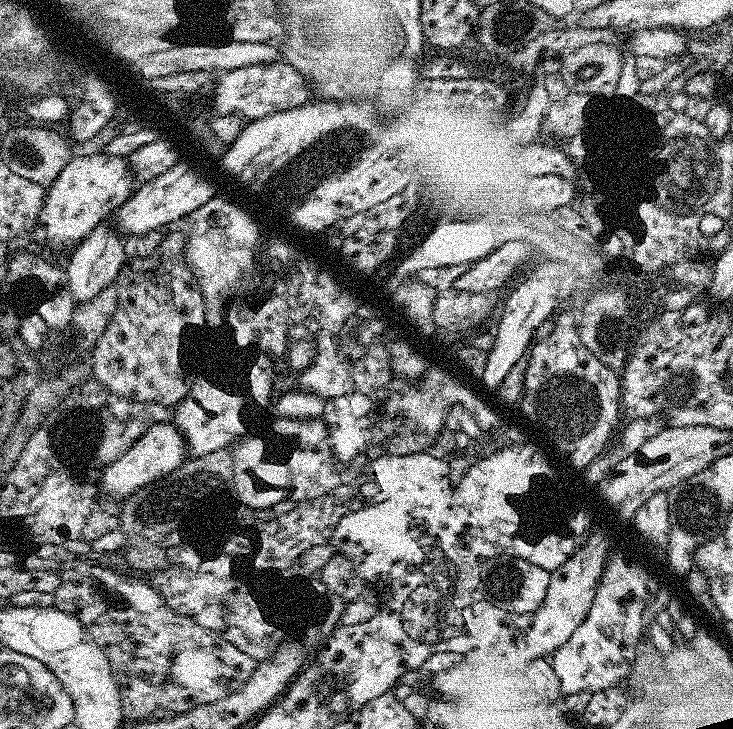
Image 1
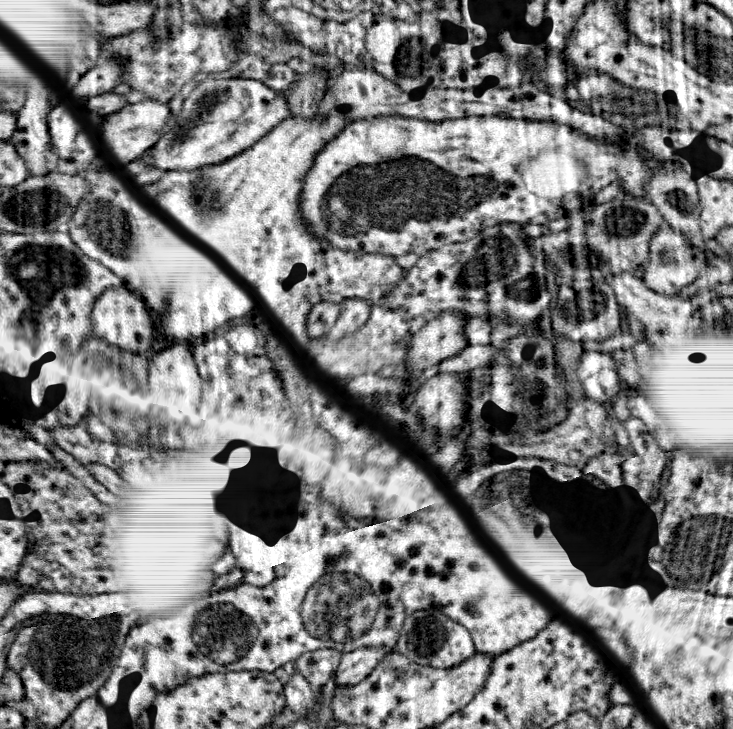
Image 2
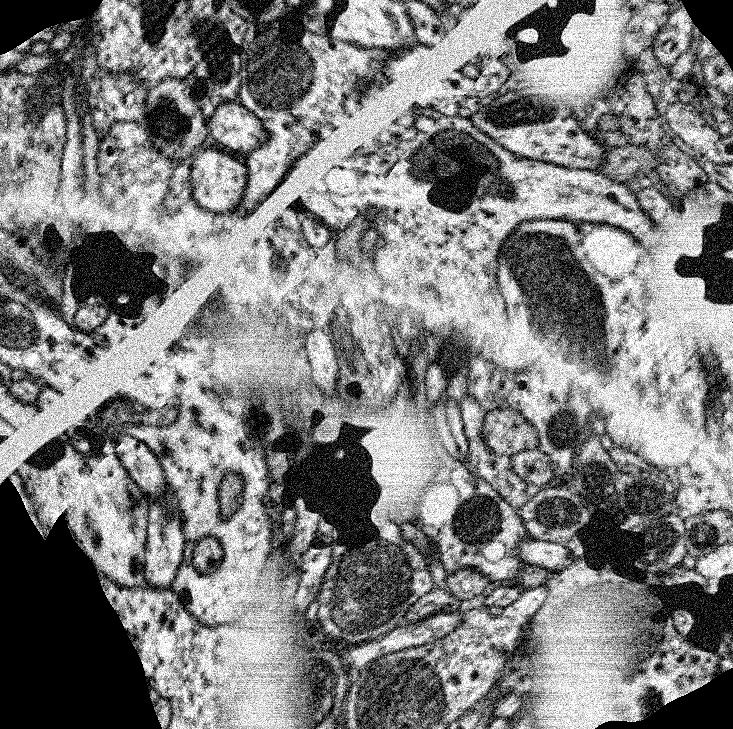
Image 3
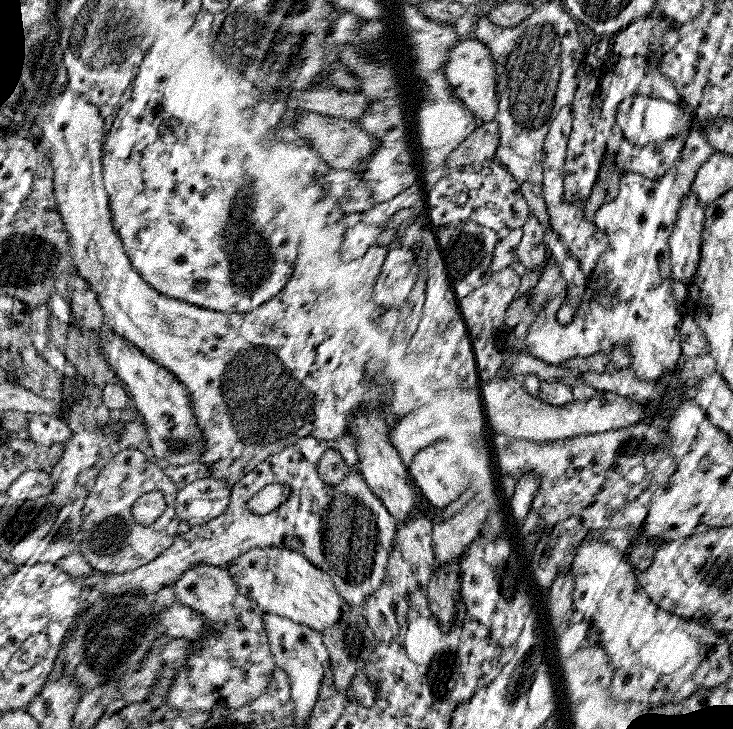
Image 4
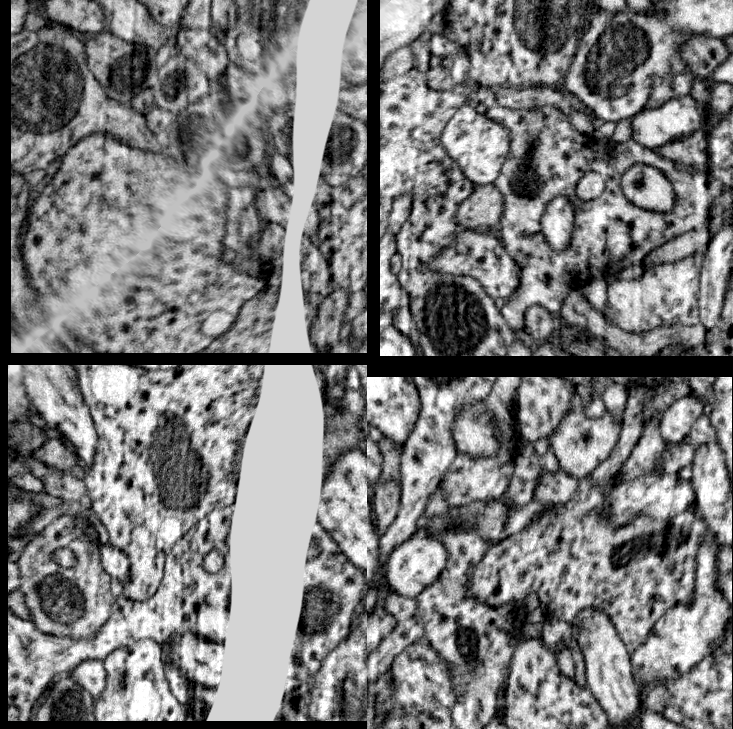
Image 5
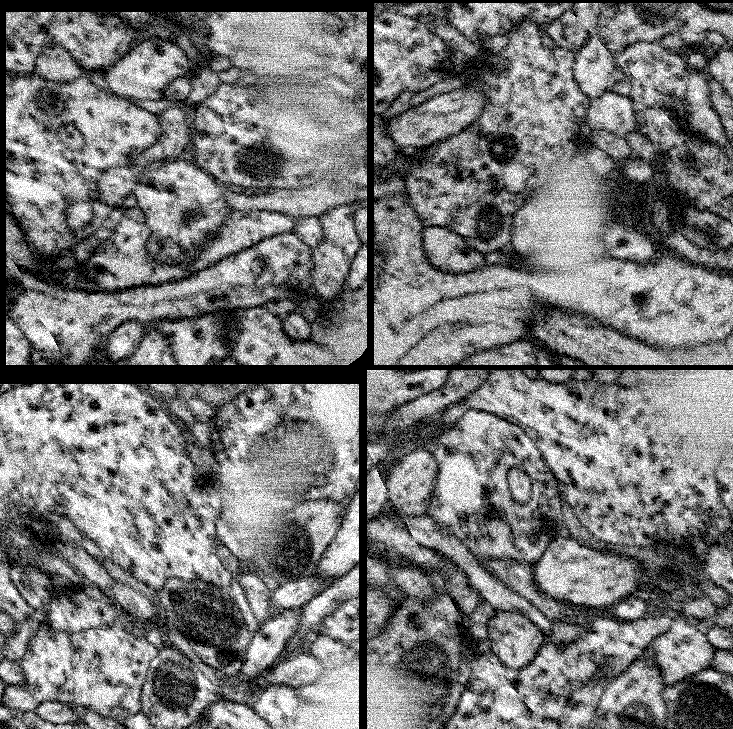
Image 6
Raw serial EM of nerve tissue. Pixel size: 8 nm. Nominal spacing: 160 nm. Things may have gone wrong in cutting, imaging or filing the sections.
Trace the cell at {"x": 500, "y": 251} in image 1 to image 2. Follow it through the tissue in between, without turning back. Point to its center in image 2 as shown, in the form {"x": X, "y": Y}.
{"x": 474, "y": 357}

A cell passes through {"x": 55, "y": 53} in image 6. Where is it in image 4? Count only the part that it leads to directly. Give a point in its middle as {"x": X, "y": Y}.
{"x": 480, "y": 147}

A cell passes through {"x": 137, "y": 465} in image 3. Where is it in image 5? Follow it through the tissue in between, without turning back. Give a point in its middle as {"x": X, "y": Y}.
{"x": 720, "y": 257}

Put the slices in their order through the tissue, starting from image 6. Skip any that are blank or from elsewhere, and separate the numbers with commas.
6, 5, 4, 3, 2, 1

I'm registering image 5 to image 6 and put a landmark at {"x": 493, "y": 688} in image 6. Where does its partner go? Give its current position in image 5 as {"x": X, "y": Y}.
{"x": 436, "y": 603}

